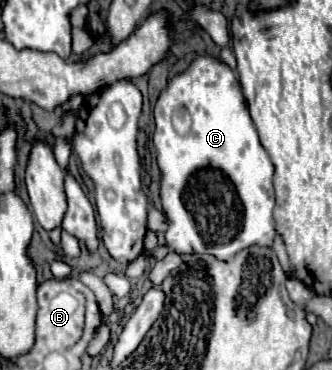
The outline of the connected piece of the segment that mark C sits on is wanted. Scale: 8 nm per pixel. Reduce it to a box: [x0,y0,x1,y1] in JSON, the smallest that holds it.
[154,56,275,260]

